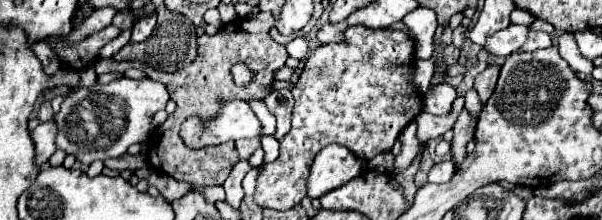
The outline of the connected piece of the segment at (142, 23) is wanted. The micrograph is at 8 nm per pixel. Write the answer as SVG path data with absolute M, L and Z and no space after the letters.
M146 16L142 20L138 20L134 24L134 32L132 32L132 42L144 42L146 38L152 36L156 26L156 16Z

